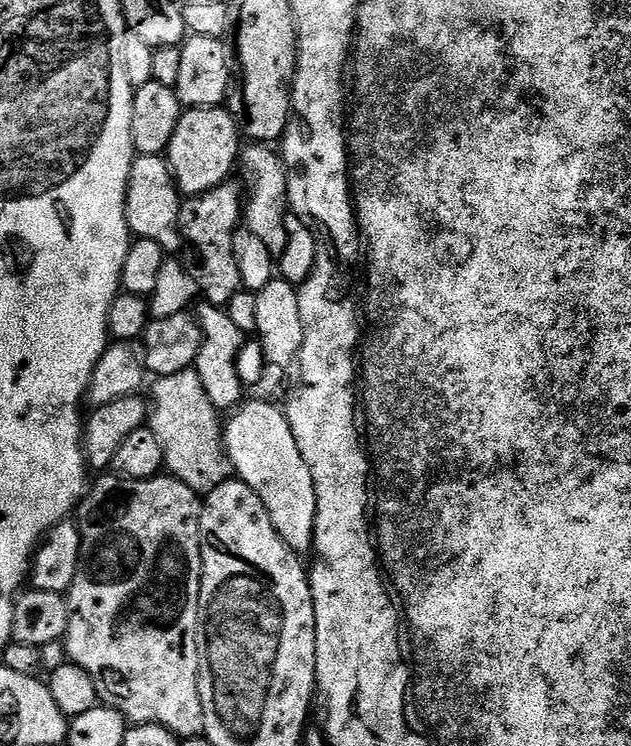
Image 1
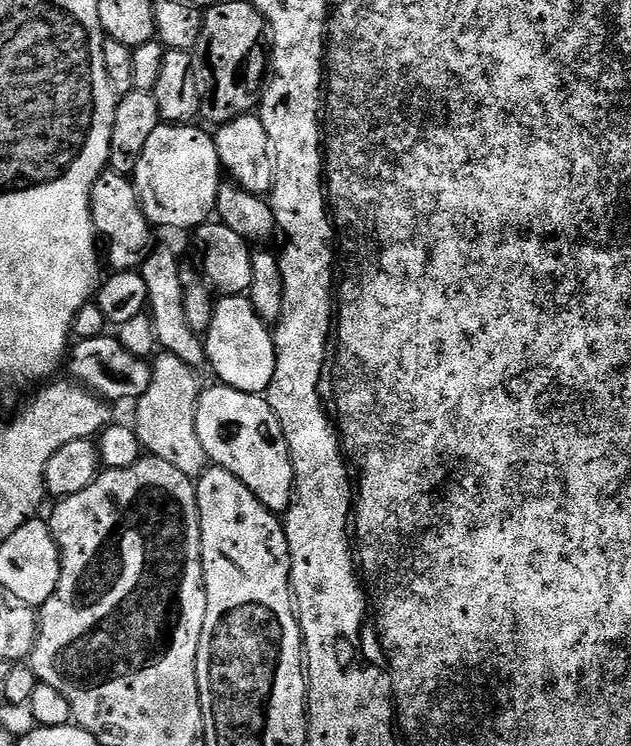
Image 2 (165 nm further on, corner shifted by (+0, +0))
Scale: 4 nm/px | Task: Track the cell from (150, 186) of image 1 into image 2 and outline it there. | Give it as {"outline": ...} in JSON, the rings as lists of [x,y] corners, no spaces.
{"outline":[[[105,170],[94,182],[92,191],[92,221],[97,233],[108,243],[106,260],[117,272],[131,272],[141,267],[142,261],[153,243],[153,225],[148,223],[136,193],[136,182],[131,175]]]}

